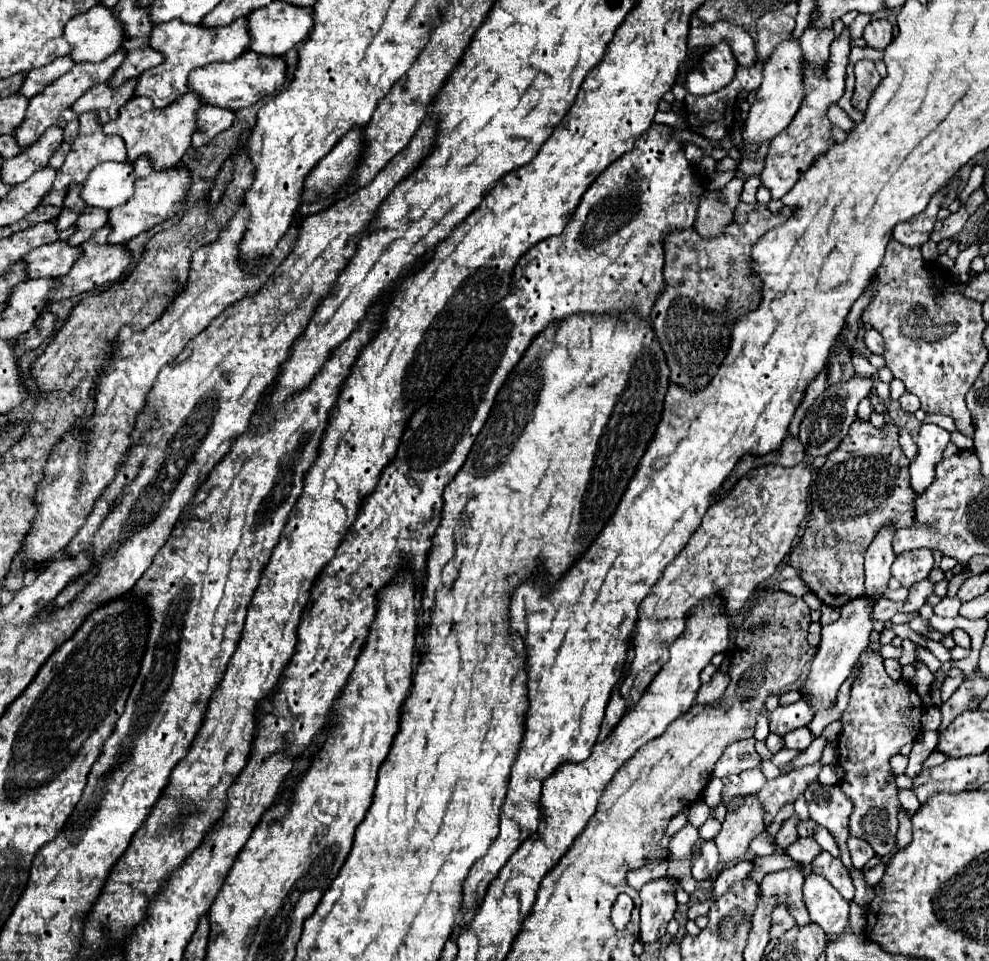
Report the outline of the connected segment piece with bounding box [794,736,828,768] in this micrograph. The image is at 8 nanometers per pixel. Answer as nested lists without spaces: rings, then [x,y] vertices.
[[[820,736],[820,738],[816,738],[802,754],[798,754],[796,758],[794,758],[794,764],[796,764],[796,768],[800,768],[800,766],[806,766],[806,764],[814,764],[814,762],[818,762],[820,760],[820,754],[822,754],[822,750],[824,750],[824,746],[828,744],[828,740],[824,738],[824,736]]]

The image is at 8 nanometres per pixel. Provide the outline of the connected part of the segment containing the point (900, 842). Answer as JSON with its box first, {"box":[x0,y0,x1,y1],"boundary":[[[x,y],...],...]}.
{"box":[896,810,912,850],"boundary":[[[904,810],[898,814],[898,820],[900,820],[900,828],[896,834],[896,848],[902,850],[912,842],[912,824],[910,824],[910,818],[906,816]]]}

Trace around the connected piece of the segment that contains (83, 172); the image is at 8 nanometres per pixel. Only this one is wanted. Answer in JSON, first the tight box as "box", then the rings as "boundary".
{"box":[60,112,126,184],"boundary":[[[86,112],[78,118],[80,132],[66,154],[66,160],[60,168],[62,174],[68,174],[72,182],[82,184],[88,172],[108,160],[126,162],[126,148],[122,138],[106,136],[94,112]]]}

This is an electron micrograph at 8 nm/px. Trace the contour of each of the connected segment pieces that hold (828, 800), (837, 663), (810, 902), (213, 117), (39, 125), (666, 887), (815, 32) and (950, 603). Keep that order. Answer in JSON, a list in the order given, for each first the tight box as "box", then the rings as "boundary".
[{"box":[806,780,852,870],"boundary":[[[818,780],[810,782],[806,786],[806,800],[808,800],[808,810],[810,818],[818,822],[820,826],[828,828],[828,832],[834,836],[838,848],[840,848],[840,860],[842,864],[852,870],[852,860],[850,852],[846,848],[846,838],[850,836],[848,832],[848,818],[852,814],[852,802],[850,798],[844,798],[842,790],[838,784],[824,786]]]},{"box":[800,596,878,714],"boundary":[[[862,596],[846,606],[840,608],[840,620],[836,624],[828,624],[822,628],[822,640],[818,646],[818,652],[810,664],[810,672],[800,686],[800,696],[808,706],[812,706],[814,714],[820,710],[830,710],[836,704],[836,694],[840,686],[848,680],[856,660],[860,658],[862,650],[870,644],[870,632],[872,632],[872,606],[878,602],[878,596]]]},{"box":[804,872,848,936],"boundary":[[[810,872],[804,882],[804,904],[810,912],[810,920],[820,924],[828,936],[838,936],[848,926],[848,902],[822,878]]]},{"box":[192,106,234,148],"boundary":[[[202,106],[198,112],[198,118],[196,118],[198,128],[192,134],[192,146],[200,148],[200,146],[208,144],[214,136],[228,130],[232,122],[234,122],[234,112],[218,110],[214,106]]]},{"box":[14,50,126,148],"boundary":[[[116,50],[110,58],[106,58],[106,60],[102,60],[102,62],[96,62],[96,64],[92,64],[92,62],[76,64],[70,72],[66,72],[66,74],[60,76],[56,82],[52,82],[50,86],[46,86],[38,96],[30,98],[26,116],[24,116],[22,124],[16,128],[16,134],[14,134],[18,146],[20,146],[20,148],[32,146],[32,144],[44,134],[44,130],[50,128],[50,126],[60,126],[60,128],[64,128],[66,122],[62,120],[62,110],[70,108],[70,106],[72,106],[88,88],[92,88],[94,84],[106,82],[106,80],[114,74],[114,70],[122,64],[124,58],[126,58],[126,52],[124,52],[124,50]]]},{"box":[640,878,676,942],"boundary":[[[670,878],[648,882],[640,890],[640,940],[656,942],[664,936],[668,922],[676,912],[676,898]]]},{"box":[800,26,836,68],"boundary":[[[808,26],[804,34],[800,36],[804,60],[808,64],[814,64],[816,68],[824,68],[828,62],[828,48],[830,42],[836,38],[834,30],[818,30],[818,26]]]},{"box":[934,598,960,616],"boundary":[[[942,598],[942,602],[938,606],[934,606],[934,614],[938,616],[958,616],[958,608],[960,608],[960,600],[958,598]]]}]

